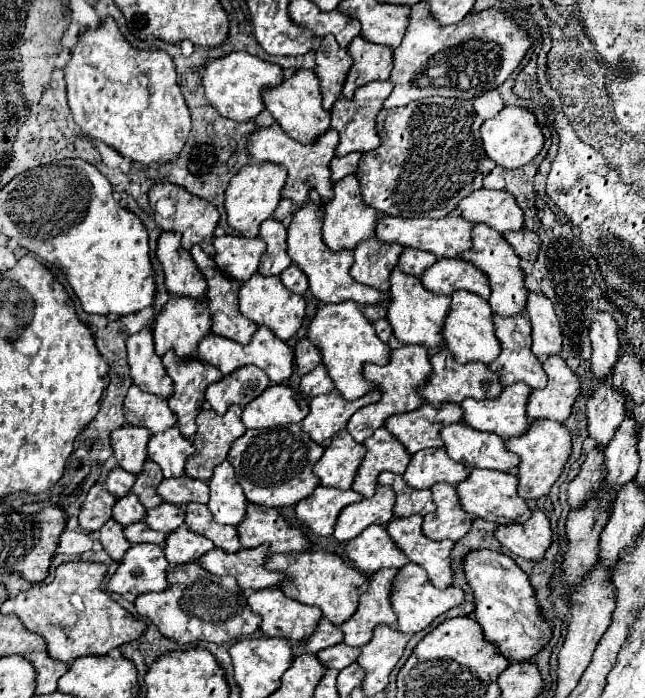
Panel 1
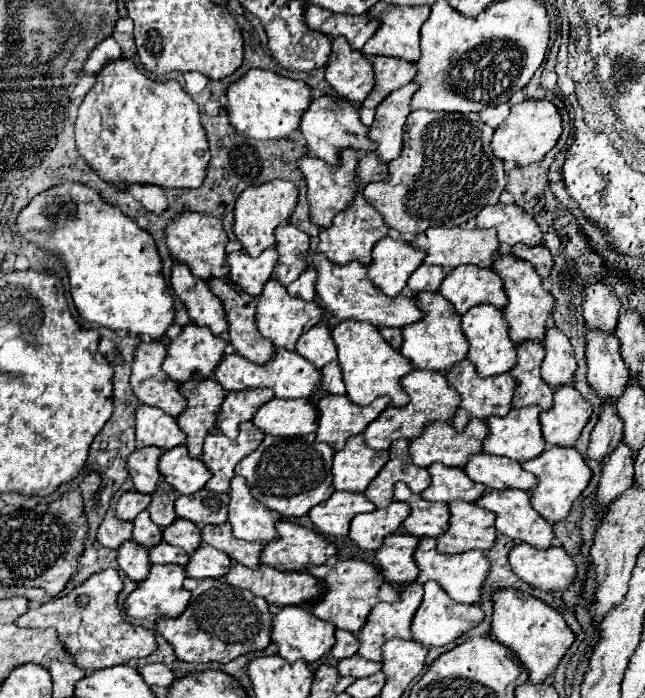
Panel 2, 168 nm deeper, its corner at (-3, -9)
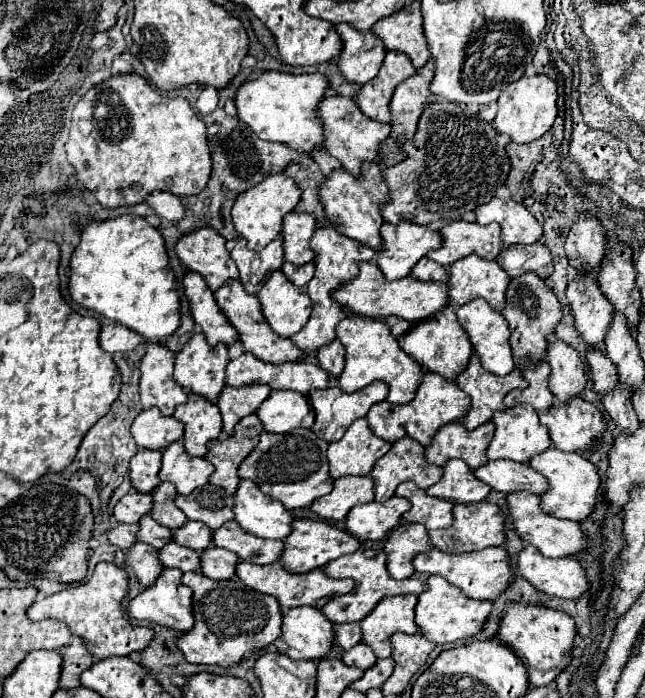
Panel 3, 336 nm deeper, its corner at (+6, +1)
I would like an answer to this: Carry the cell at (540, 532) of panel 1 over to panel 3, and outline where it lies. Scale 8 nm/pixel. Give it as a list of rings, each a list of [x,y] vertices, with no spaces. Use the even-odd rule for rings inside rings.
[[[533,546],[519,552],[519,572],[543,594],[563,600],[577,600],[589,590],[583,566],[575,558],[545,558]]]

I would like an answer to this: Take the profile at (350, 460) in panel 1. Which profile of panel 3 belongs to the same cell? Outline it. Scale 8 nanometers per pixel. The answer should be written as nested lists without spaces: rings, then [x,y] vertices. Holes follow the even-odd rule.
[[[365,418],[355,420],[339,442],[329,444],[327,460],[331,478],[341,476],[367,476],[373,464],[389,452],[393,444],[375,436]]]

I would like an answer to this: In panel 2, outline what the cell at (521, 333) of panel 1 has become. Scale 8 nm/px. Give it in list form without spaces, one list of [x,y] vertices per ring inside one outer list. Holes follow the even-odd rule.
[[[522,342],[516,346],[516,366],[508,372],[518,384],[514,392],[512,406],[522,408],[530,404],[542,406],[542,410],[548,410],[552,406],[552,388],[544,384],[540,376],[540,362],[544,358],[542,344],[536,342]]]

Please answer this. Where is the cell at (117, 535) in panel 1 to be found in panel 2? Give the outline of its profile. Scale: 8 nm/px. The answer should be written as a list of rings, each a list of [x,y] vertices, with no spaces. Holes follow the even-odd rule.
[[[128,540],[128,544],[120,544],[116,562],[124,570],[124,574],[134,582],[144,580],[152,566],[148,560],[148,548],[144,548],[142,544],[136,544],[134,540]]]

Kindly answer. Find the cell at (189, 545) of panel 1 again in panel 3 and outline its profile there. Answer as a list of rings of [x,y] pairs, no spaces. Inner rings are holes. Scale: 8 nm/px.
[[[213,546],[213,548],[205,550],[201,556],[201,572],[213,580],[229,580],[235,576],[237,562],[239,562],[237,554],[225,550],[225,548]]]

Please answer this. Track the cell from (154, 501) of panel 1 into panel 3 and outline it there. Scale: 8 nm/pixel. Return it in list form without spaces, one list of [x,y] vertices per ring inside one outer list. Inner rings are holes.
[[[163,482],[153,492],[155,508],[151,512],[151,518],[155,518],[157,522],[161,522],[171,530],[177,530],[179,526],[183,526],[183,522],[187,522],[187,516],[175,506],[175,498],[177,498],[177,490],[171,482]]]

